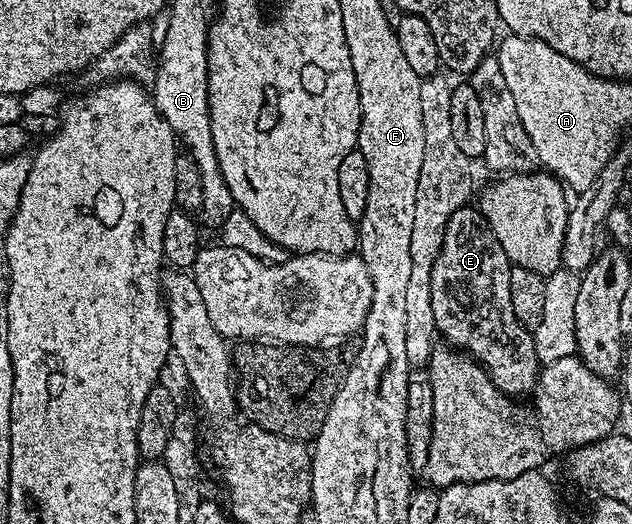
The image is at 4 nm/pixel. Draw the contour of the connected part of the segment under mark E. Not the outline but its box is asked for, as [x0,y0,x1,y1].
[432,206,540,398]

